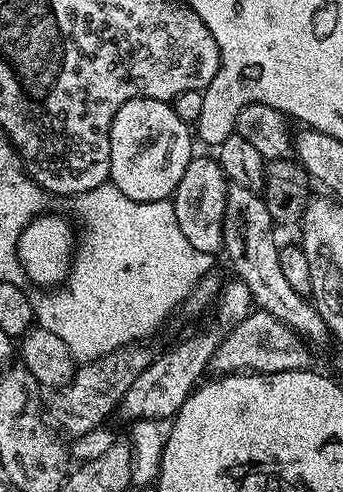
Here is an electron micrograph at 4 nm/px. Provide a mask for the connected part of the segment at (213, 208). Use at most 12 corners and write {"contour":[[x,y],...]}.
{"contour":[[192,157],[173,201],[185,240],[223,249],[229,181],[214,157]]}

